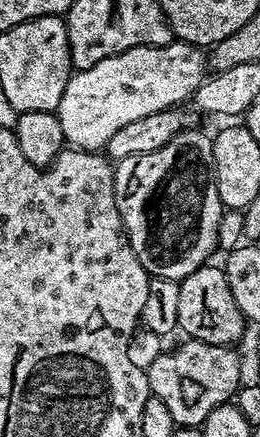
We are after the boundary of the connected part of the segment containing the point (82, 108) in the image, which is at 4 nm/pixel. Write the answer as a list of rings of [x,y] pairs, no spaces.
[[[180,41],[168,43],[165,47],[132,47],[119,55],[109,55],[90,67],[74,70],[56,109],[59,125],[63,125],[65,142],[73,149],[100,152],[108,148],[111,137],[115,137],[123,125],[131,125],[131,121],[140,121],[142,117],[168,107],[188,104],[206,78],[207,59],[202,48]]]

